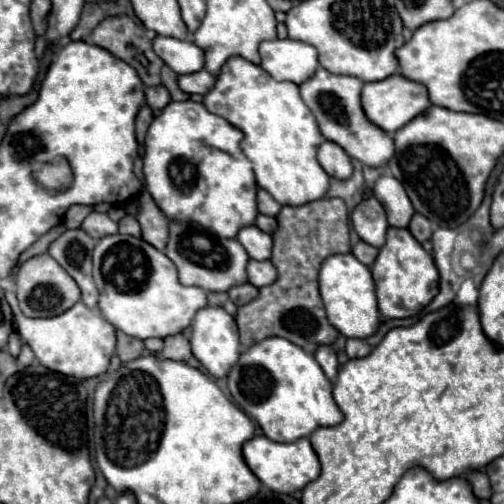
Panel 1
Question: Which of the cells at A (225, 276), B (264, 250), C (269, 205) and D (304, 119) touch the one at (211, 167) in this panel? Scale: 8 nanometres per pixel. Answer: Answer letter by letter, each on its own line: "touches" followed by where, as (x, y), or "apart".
A: touches (179, 220)
B: touches (242, 226)
C: touches (255, 200)
D: touches (239, 141)

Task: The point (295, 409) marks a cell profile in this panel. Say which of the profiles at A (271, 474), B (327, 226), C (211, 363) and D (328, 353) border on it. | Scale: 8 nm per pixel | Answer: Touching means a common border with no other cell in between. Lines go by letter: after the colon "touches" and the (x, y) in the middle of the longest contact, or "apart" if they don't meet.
A: touches (284, 442)
B: touches (281, 337)
C: touches (235, 363)
D: touches (322, 369)

